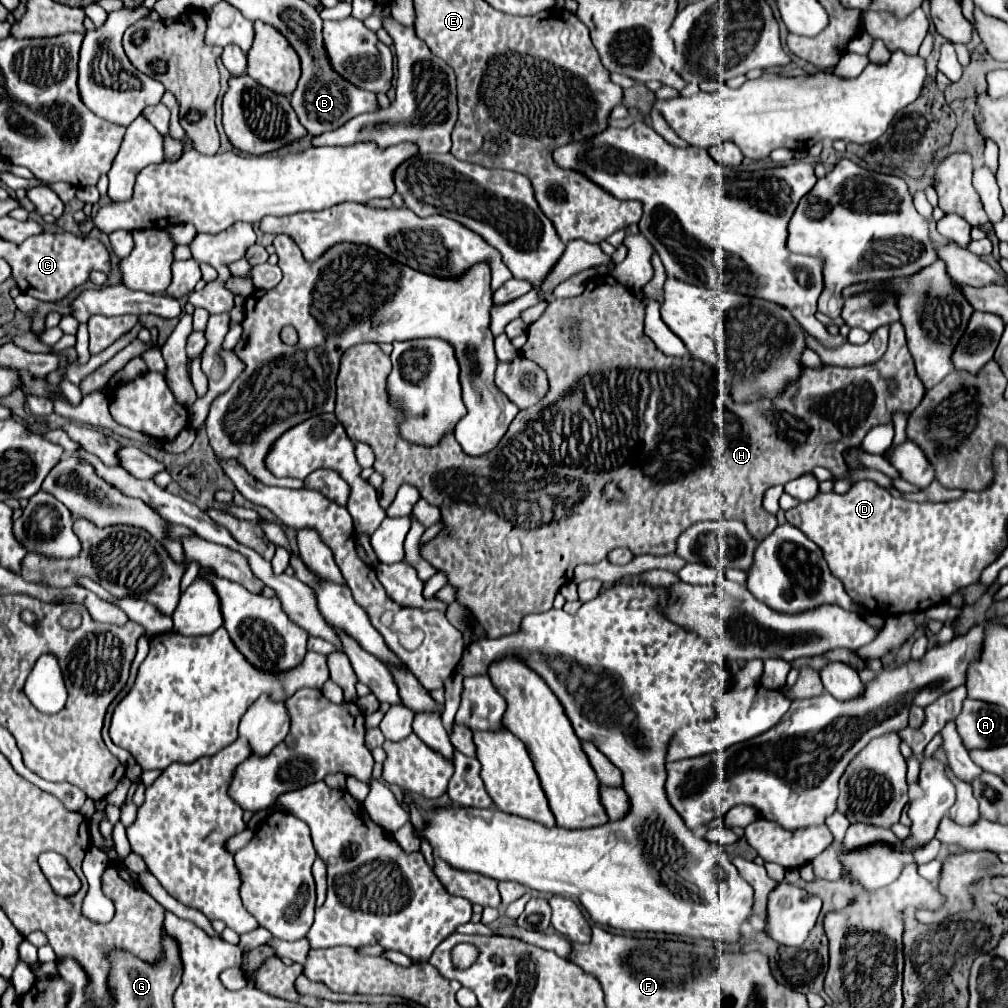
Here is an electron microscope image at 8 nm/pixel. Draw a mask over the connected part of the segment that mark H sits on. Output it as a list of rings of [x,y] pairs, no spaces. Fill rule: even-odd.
[[[599,274],[589,280],[581,296],[553,300],[541,318],[529,324],[527,342],[521,348],[525,358],[545,370],[549,390],[539,404],[515,416],[495,450],[475,458],[461,450],[453,432],[431,448],[401,438],[401,414],[391,406],[387,396],[391,358],[383,354],[377,344],[357,344],[343,354],[345,374],[341,360],[334,413],[351,440],[365,442],[373,448],[373,468],[383,476],[381,506],[387,510],[399,486],[411,484],[419,490],[421,498],[441,510],[445,532],[431,540],[431,544],[425,544],[421,556],[433,564],[437,572],[447,574],[447,584],[457,588],[457,602],[475,612],[489,638],[515,634],[521,630],[523,616],[551,610],[555,594],[563,584],[571,582],[575,566],[595,564],[615,546],[627,546],[635,556],[673,554],[675,540],[683,528],[699,520],[721,518],[741,520],[755,540],[763,540],[777,526],[777,518],[761,506],[767,488],[809,474],[815,466],[823,466],[837,478],[845,478],[847,464],[843,452],[859,446],[873,426],[891,422],[895,410],[909,414],[925,394],[907,350],[903,326],[895,322],[891,324],[887,352],[871,366],[801,366],[797,382],[787,384],[787,388],[771,400],[735,402],[727,398],[723,406],[717,406],[717,386],[713,386],[713,382],[709,384],[707,364],[689,356],[673,358],[659,352],[653,340],[643,332],[643,320],[645,304],[609,274]],[[559,322],[567,322],[567,342]],[[571,336],[583,340],[579,348],[569,344]],[[891,380],[895,382],[895,390],[889,388]],[[577,392],[583,394],[581,400],[571,400],[571,406],[563,406],[563,400]],[[581,416],[587,420],[587,434],[581,426]],[[609,482],[619,484],[625,494],[623,502],[603,500],[601,490]],[[565,484],[569,484],[569,502],[555,502],[559,488]]]

